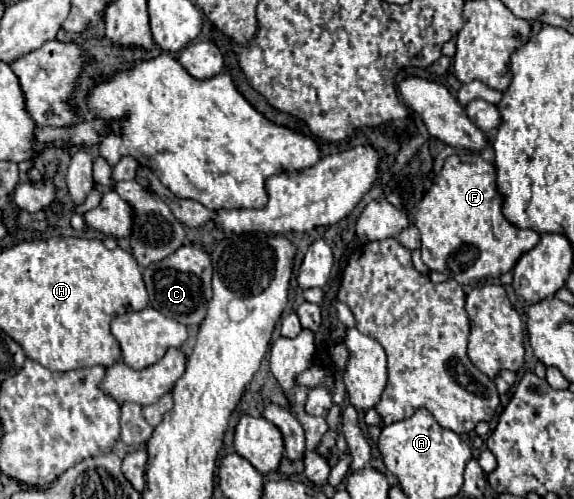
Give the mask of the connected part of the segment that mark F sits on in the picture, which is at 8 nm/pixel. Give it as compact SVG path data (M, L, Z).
M478 153L450 155L436 183L426 191L422 201L414 209L414 223L422 235L422 261L438 273L456 279L460 285L472 285L472 281L498 279L502 273L510 271L522 253L530 251L540 235L532 229L518 229L510 225L502 215L502 197L496 191L496 169L492 163L484 161Z

